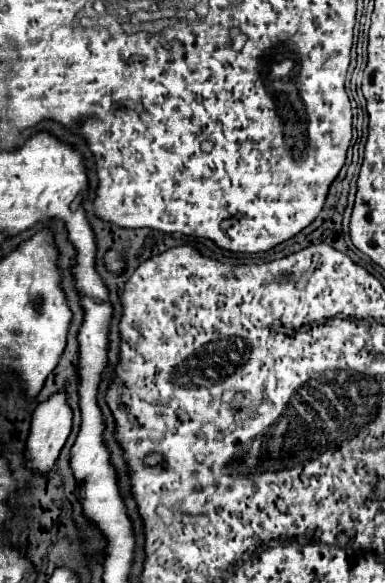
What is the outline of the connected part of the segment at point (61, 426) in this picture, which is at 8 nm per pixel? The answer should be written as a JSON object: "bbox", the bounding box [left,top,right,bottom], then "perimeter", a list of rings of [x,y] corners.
{"bbox":[27,389,73,473],"perimeter":[[[59,389],[53,395],[49,395],[43,403],[39,403],[33,411],[33,419],[31,419],[31,433],[27,439],[27,467],[35,469],[37,473],[47,473],[53,469],[59,451],[63,449],[71,427],[73,427],[73,411],[67,403],[67,391]]]}

